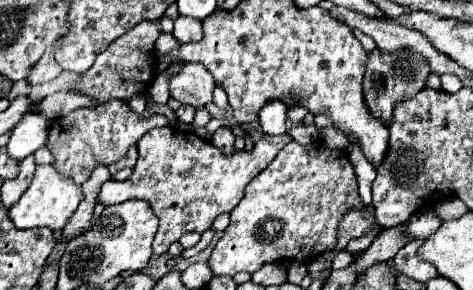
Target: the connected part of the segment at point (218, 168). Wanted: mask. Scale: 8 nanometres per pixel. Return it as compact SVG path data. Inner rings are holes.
M156 127L144 133L138 141L138 163L132 169L132 175L126 181L106 181L98 195L98 201L104 205L124 203L128 199L144 199L150 203L152 211L158 217L158 230L154 239L154 253L162 255L168 247L178 241L184 233L196 231L204 233L212 227L212 221L226 211L232 211L242 195L246 185L262 173L270 161L290 143L290 135L270 137L264 135L256 141L252 151L234 149L230 157L222 149L214 147L210 141L188 133L188 137L172 127Z

